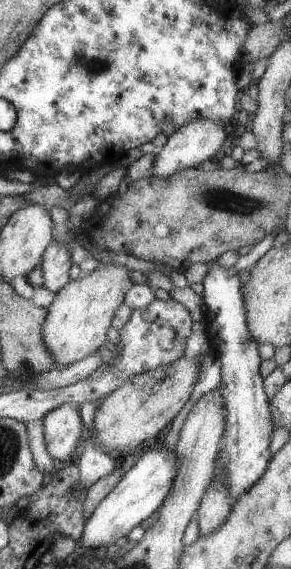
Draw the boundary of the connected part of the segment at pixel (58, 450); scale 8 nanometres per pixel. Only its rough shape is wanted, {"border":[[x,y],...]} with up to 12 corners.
{"border":[[59,404],[41,418],[46,450],[69,461],[81,435],[79,406]]}

